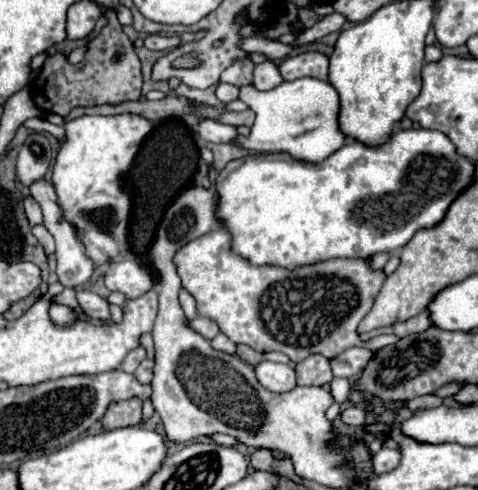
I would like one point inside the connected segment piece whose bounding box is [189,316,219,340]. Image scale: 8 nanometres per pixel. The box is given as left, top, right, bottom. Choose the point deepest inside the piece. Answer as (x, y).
(205, 327)

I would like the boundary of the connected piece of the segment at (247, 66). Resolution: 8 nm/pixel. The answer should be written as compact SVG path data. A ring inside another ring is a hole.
M249 56L237 58L229 68L223 70L221 82L229 82L229 84L235 84L235 86L251 84L251 80L253 80L253 68L255 68L255 64L251 62Z

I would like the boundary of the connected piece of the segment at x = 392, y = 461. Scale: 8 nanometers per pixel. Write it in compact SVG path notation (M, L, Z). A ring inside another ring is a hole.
M381 448L379 454L373 456L371 464L373 464L373 472L375 474L385 474L385 472L391 472L393 468L399 466L399 460L401 460L401 454L397 450L391 450L391 448Z

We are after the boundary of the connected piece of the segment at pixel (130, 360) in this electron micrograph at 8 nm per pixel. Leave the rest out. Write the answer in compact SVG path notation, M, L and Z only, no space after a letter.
M137 346L135 350L131 350L129 354L127 354L127 358L123 360L123 364L121 364L121 370L125 370L125 372L135 372L135 368L139 366L139 362L145 358L145 348L143 346Z

